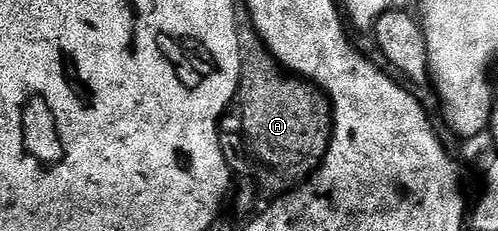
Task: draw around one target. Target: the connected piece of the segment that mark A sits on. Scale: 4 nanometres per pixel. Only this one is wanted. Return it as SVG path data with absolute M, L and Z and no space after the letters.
M250 22L239 23L237 28L239 30L240 74L236 107L238 106L240 110L242 120L240 132L253 160L260 158L264 162L264 176L260 176L260 196L268 198L268 196L292 186L320 158L320 154L326 146L326 140L328 140L328 133L332 131L331 101L315 85L301 80L299 77L285 74L281 65L268 53L268 48L261 42L260 36Z

